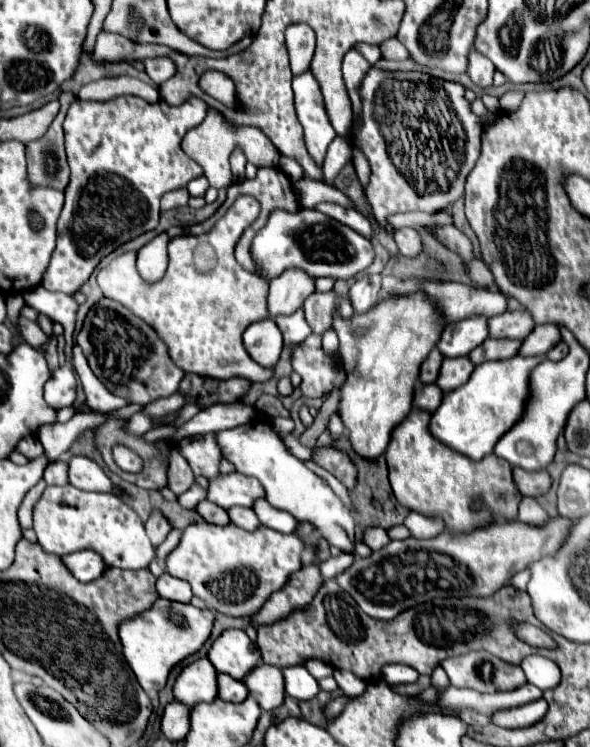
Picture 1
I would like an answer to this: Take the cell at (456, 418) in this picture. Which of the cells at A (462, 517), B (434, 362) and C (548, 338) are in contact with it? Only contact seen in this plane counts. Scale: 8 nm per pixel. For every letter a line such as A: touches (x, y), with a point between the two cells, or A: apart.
A: touches (451, 447)
B: apart
C: touches (531, 355)

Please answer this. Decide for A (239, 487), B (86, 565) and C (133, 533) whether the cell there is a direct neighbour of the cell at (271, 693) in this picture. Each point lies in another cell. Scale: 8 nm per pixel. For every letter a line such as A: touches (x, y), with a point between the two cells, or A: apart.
A: apart
B: apart
C: apart

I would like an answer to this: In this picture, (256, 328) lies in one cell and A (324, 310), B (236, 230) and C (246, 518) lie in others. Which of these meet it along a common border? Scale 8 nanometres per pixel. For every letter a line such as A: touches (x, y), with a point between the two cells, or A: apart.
A: apart
B: touches (246, 349)
C: apart

